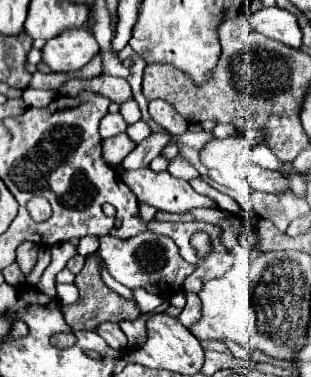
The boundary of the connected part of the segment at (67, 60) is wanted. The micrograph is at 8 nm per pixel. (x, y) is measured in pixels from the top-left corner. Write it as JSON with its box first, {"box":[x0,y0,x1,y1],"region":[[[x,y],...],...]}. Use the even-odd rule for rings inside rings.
{"box":[42,27,98,73],"region":[[[86,27],[64,31],[62,35],[50,39],[42,49],[44,63],[52,71],[64,73],[82,69],[98,51],[98,43]]]}

